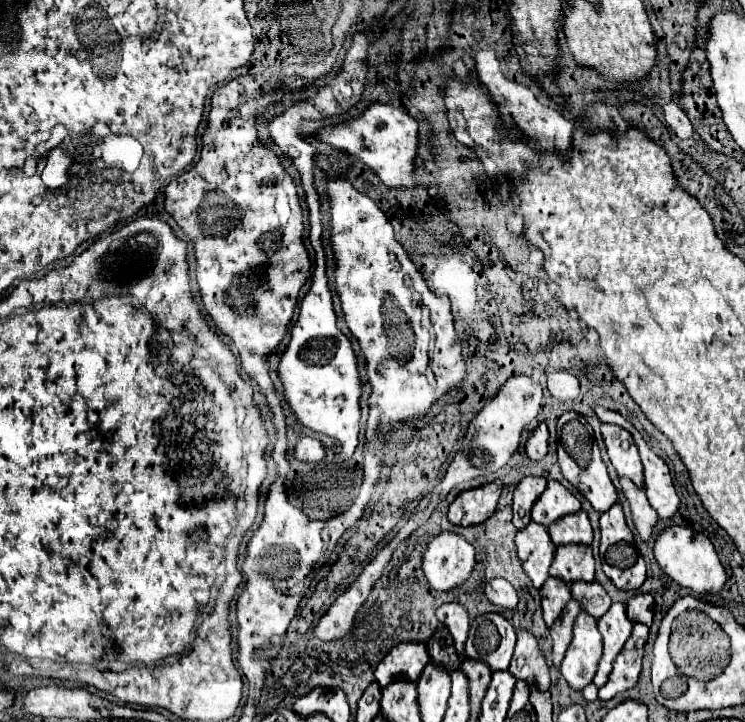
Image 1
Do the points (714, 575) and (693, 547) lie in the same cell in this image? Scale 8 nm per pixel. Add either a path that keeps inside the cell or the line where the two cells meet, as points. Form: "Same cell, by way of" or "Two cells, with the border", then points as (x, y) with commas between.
Same cell, by way of (707, 560)

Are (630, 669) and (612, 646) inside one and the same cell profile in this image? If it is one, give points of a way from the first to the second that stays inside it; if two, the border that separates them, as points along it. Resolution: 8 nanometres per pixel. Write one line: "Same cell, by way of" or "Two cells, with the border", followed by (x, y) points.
Two cells, with the border (599, 689), (608, 681), (614, 660), (618, 657), (620, 650), (622, 650), (626, 640), (628, 640), (632, 633), (633, 623)

